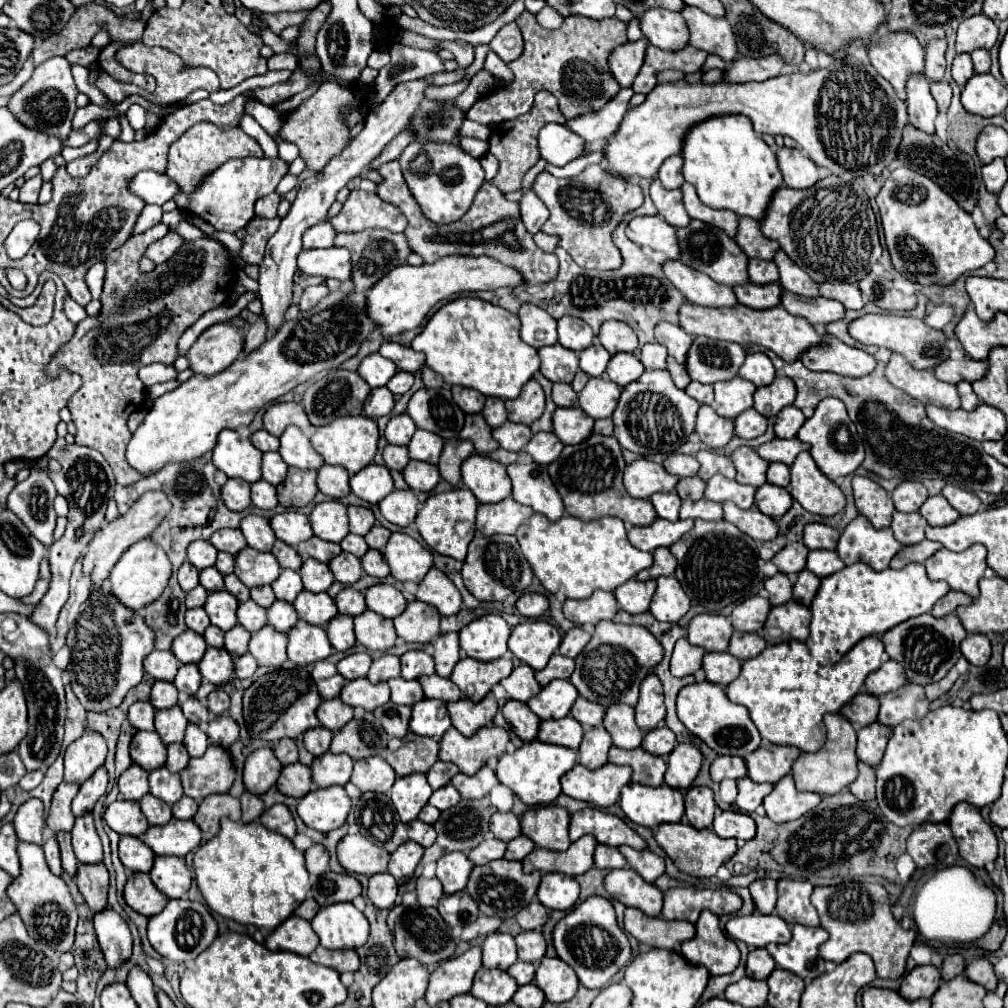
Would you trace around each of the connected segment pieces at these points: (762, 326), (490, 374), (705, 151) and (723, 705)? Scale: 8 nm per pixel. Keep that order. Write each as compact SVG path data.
M684 303L678 311L678 319L680 319L680 327L688 335L696 335L696 337L706 335L710 339L736 341L740 345L746 343L762 345L766 349L772 349L784 361L798 359L802 351L822 341L822 337L816 333L816 329L810 323L804 323L804 319L796 319L796 315L788 315L784 307L772 307L768 311L752 311L742 303L738 303L736 307L702 307L694 303Z
M460 297L440 307L428 319L422 333L412 339L412 349L422 351L426 355L426 365L440 373L448 385L464 385L480 391L486 397L514 399L540 369L538 351L520 339L520 319L514 313L478 297Z
M718 115L714 119L704 119L692 125L682 139L682 159L684 159L684 179L696 187L698 197L706 205L714 209L730 209L738 217L746 215L760 221L764 217L772 193L784 185L774 151L752 129L752 121L746 115Z
M708 681L686 685L678 693L676 707L678 707L680 721L718 755L746 757L760 747L762 739L756 725L748 717L748 709L744 705L732 703L720 685L714 685Z

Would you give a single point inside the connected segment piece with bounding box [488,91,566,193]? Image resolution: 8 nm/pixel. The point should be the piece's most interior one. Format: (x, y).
(515, 143)

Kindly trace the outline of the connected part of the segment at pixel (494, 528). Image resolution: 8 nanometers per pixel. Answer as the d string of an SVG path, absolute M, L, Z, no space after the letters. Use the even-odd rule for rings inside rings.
M506 497L494 505L480 505L476 515L476 529L482 535L496 535L496 533L510 533L514 535L522 521L532 517L534 511L526 505L516 503L512 497Z

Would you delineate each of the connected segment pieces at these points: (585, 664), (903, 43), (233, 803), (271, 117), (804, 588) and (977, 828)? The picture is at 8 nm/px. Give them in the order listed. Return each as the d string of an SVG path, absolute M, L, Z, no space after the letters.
M600 621L590 643L576 657L576 669L570 681L584 699L600 703L604 707L610 707L614 703L626 703L634 707L638 701L640 683L652 671L652 667L660 663L662 655L662 645L646 627Z
M910 31L882 35L868 47L872 67L906 99L904 85L910 73L924 73L924 47Z
M208 795L208 799L202 799L198 813L194 815L194 821L198 827L208 833L216 835L220 829L220 817L230 817L232 821L240 819L240 801L226 795Z
M248 99L248 107L246 107L246 113L250 113L260 125L262 129L274 137L280 129L280 121L282 121L282 115L276 113L272 107L264 105L264 103L256 103L256 99Z
M802 569L794 583L794 601L808 607L816 595L818 587L820 587L820 577L812 575L812 571L808 571L808 569Z
M958 803L950 813L948 825L958 843L960 857L970 865L982 867L998 857L996 835L974 805Z

